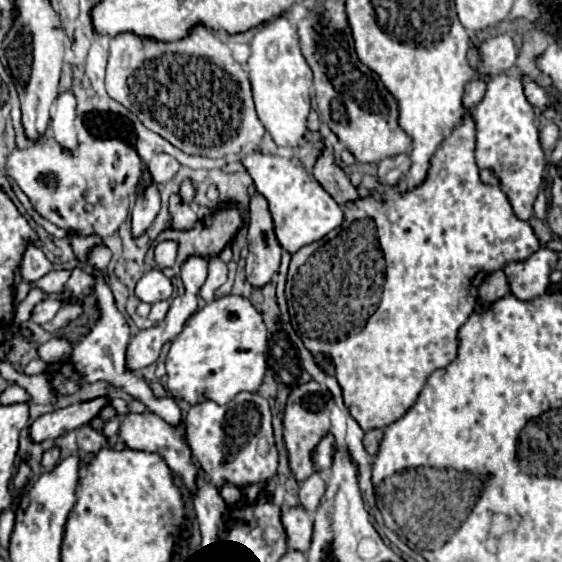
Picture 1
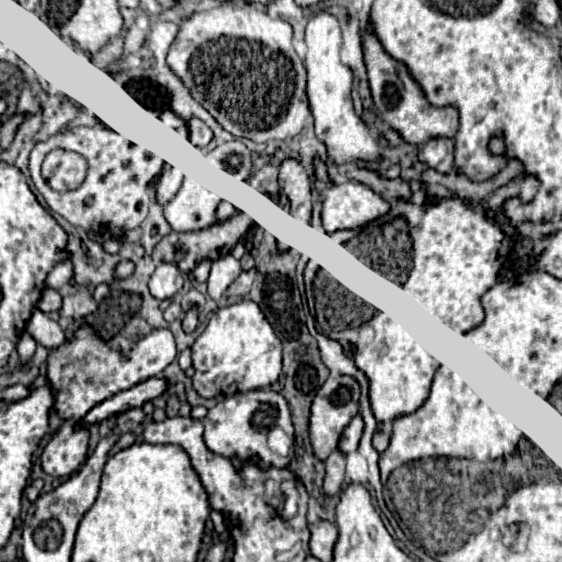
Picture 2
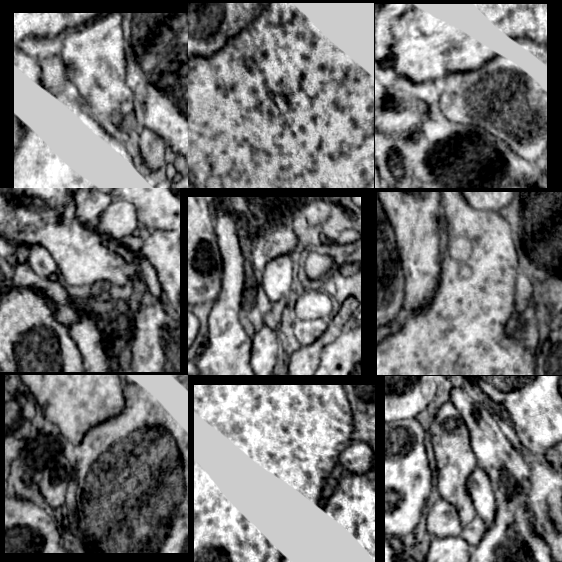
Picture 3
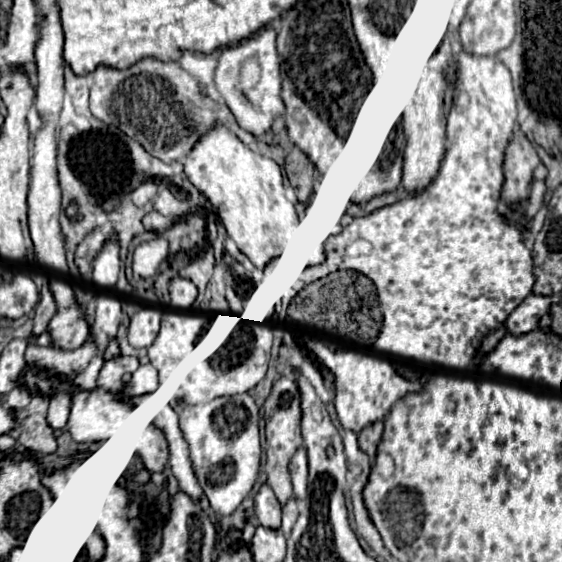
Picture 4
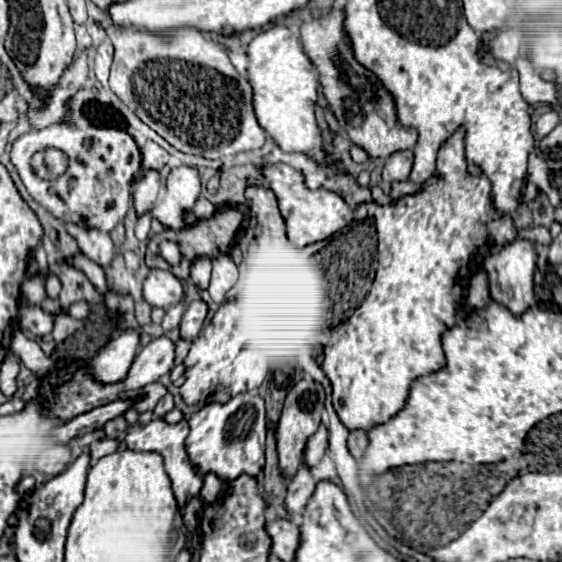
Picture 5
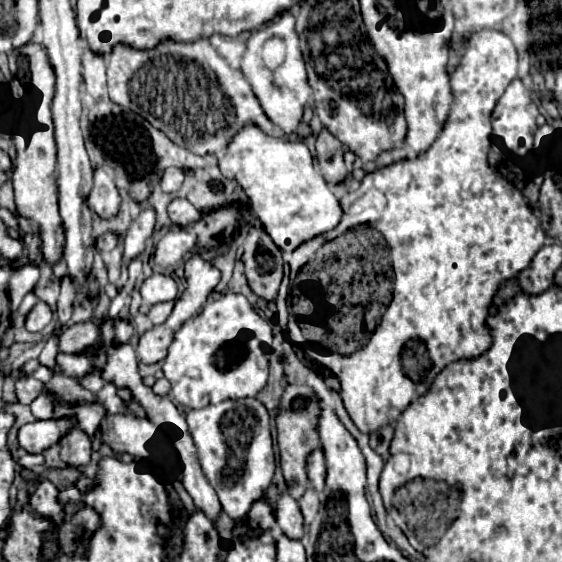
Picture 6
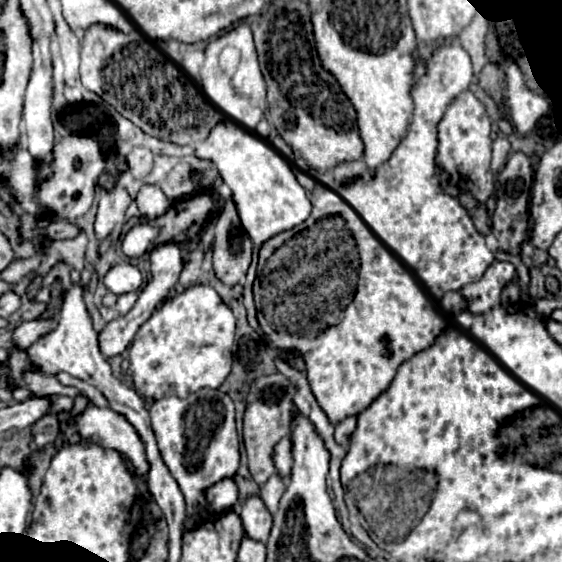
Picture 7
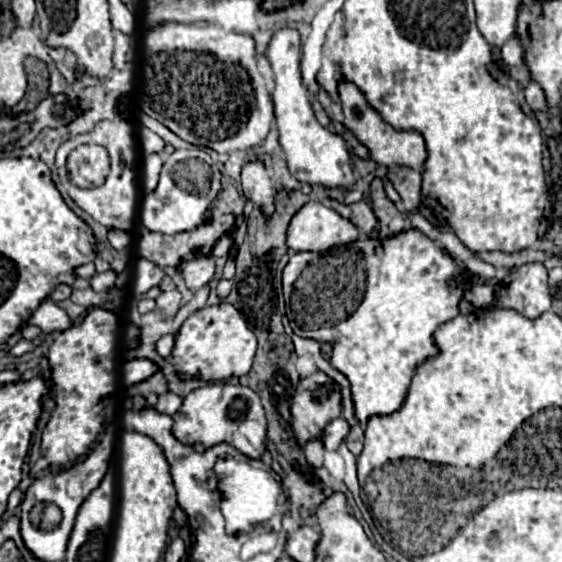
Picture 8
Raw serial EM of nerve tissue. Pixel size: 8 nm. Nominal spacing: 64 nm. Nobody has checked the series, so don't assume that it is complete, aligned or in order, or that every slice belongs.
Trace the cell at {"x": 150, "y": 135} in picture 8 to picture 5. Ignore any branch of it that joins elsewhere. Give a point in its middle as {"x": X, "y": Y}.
{"x": 155, "y": 158}

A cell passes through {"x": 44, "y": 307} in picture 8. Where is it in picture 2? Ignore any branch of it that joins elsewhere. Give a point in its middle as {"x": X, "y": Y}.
{"x": 49, "y": 333}

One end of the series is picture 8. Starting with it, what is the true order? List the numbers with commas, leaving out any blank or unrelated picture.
8, 2, 5, 1, 7, 6, 4, 3

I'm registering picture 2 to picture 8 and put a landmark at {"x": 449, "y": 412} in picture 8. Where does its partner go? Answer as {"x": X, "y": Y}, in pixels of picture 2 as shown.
{"x": 466, "y": 400}

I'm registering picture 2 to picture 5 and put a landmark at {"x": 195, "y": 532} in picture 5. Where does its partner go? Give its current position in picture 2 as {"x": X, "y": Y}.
{"x": 229, "y": 530}

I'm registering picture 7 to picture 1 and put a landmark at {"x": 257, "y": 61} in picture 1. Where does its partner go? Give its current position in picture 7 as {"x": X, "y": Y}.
{"x": 213, "y": 69}

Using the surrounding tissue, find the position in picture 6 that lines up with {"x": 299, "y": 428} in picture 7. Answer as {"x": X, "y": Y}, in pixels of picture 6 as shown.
{"x": 333, "y": 436}

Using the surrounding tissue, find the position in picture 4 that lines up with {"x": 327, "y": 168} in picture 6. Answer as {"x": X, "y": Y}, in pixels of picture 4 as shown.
{"x": 294, "y": 190}

